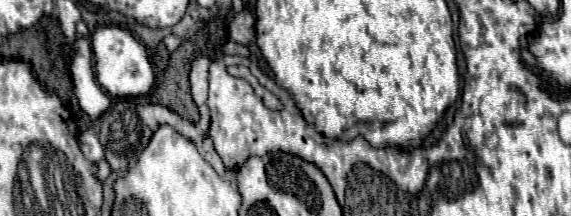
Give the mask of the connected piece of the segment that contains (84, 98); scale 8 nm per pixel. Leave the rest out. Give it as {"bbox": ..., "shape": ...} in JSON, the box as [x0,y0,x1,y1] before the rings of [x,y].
{"bbox":[70,40,110,120],"shape":[[[80,40],[76,46],[78,48],[72,54],[72,62],[70,62],[70,76],[74,82],[74,94],[80,102],[80,108],[92,120],[96,120],[110,106],[110,96],[96,82],[90,40]]]}

